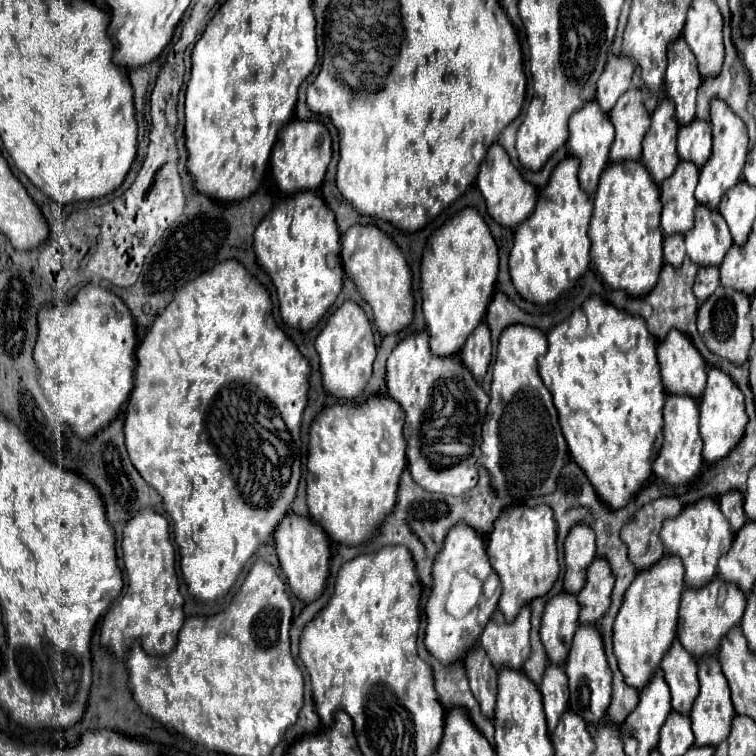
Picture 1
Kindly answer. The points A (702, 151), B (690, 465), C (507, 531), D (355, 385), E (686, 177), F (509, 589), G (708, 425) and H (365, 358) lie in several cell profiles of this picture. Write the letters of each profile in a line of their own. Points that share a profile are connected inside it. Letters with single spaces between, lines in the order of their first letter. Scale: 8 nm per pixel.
A
B
C F
D H
E
G

